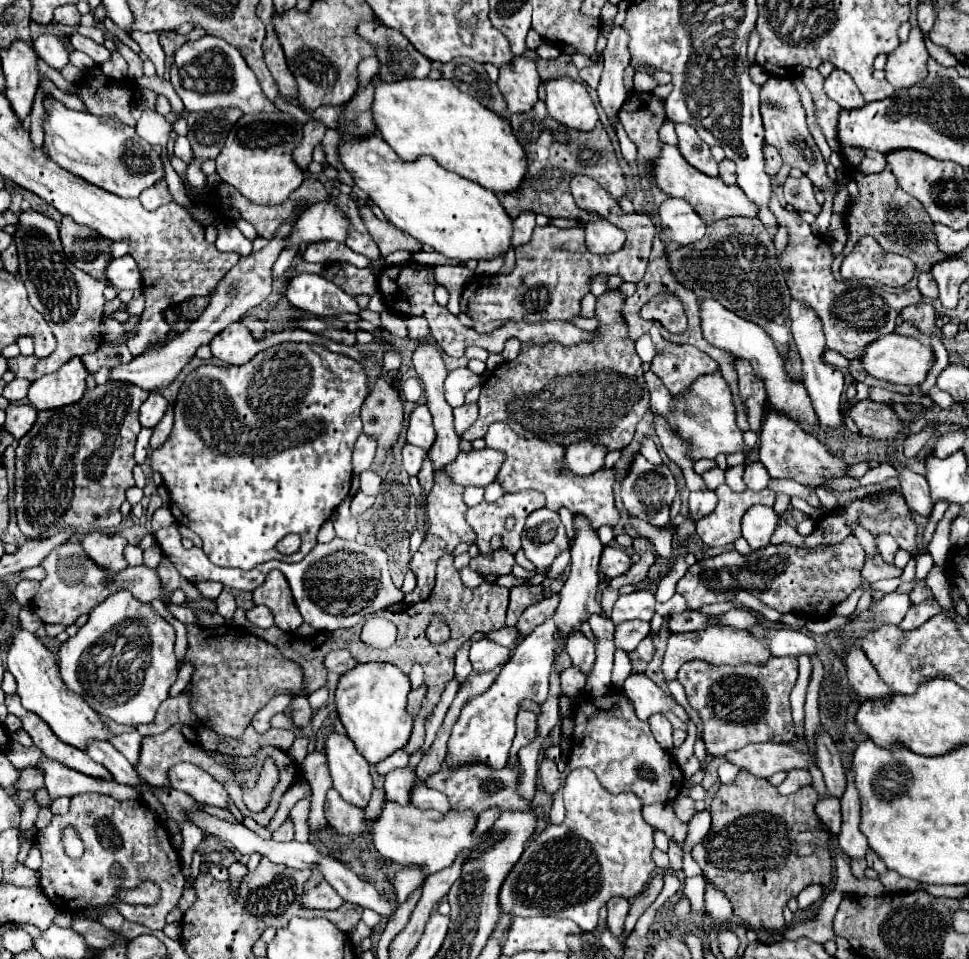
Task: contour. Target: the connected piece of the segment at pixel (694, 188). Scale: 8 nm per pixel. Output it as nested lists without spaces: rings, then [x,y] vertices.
[[[661,143],[661,153],[651,163],[651,177],[653,177],[653,183],[657,185],[657,189],[661,189],[665,195],[679,197],[679,199],[685,199],[687,203],[691,203],[691,207],[701,215],[701,219],[705,223],[711,223],[711,221],[717,221],[717,219],[725,219],[725,217],[733,217],[733,215],[757,217],[755,203],[751,203],[747,199],[747,195],[741,191],[741,187],[725,185],[723,179],[719,179],[719,177],[703,175],[701,171],[691,167],[683,159],[679,149],[673,147],[673,145]]]

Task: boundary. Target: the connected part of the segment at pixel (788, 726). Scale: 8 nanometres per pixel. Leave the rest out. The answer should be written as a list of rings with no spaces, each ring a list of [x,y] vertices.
[[[769,657],[765,665],[743,663],[737,667],[715,667],[707,661],[683,663],[677,679],[685,687],[689,705],[701,717],[707,753],[723,757],[749,743],[789,743],[793,739],[789,693],[795,687],[797,669],[797,657]]]

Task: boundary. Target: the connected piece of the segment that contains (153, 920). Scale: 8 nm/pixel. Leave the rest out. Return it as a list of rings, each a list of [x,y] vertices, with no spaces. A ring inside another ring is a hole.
[[[81,793],[71,797],[71,807],[65,815],[53,815],[53,821],[49,823],[47,829],[37,831],[37,839],[35,839],[41,855],[43,855],[43,865],[39,869],[39,885],[45,893],[45,897],[59,909],[65,913],[77,913],[85,907],[91,905],[101,905],[101,903],[113,903],[113,895],[115,889],[129,889],[135,887],[139,883],[143,883],[145,879],[155,881],[161,887],[161,899],[157,905],[153,907],[143,907],[143,905],[127,905],[117,901],[117,909],[125,919],[131,919],[135,923],[141,923],[149,929],[163,929],[165,925],[165,915],[177,905],[181,893],[183,893],[183,885],[185,885],[185,877],[181,873],[181,863],[179,863],[179,853],[171,843],[171,835],[167,833],[167,829],[157,821],[157,817],[149,811],[149,807],[143,801],[117,801],[113,797],[107,795],[99,795],[99,793]],[[63,825],[73,825],[83,843],[85,843],[85,855],[81,859],[65,859],[63,857],[63,845],[61,845],[61,829]],[[119,863],[123,869],[123,875],[113,875],[111,869],[113,865]]]

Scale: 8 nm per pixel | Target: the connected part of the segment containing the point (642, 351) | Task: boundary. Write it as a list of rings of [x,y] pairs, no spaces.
[[[643,335],[643,337],[637,341],[637,353],[641,355],[641,361],[643,361],[643,363],[651,363],[651,359],[655,357],[657,351],[655,351],[649,335]]]

